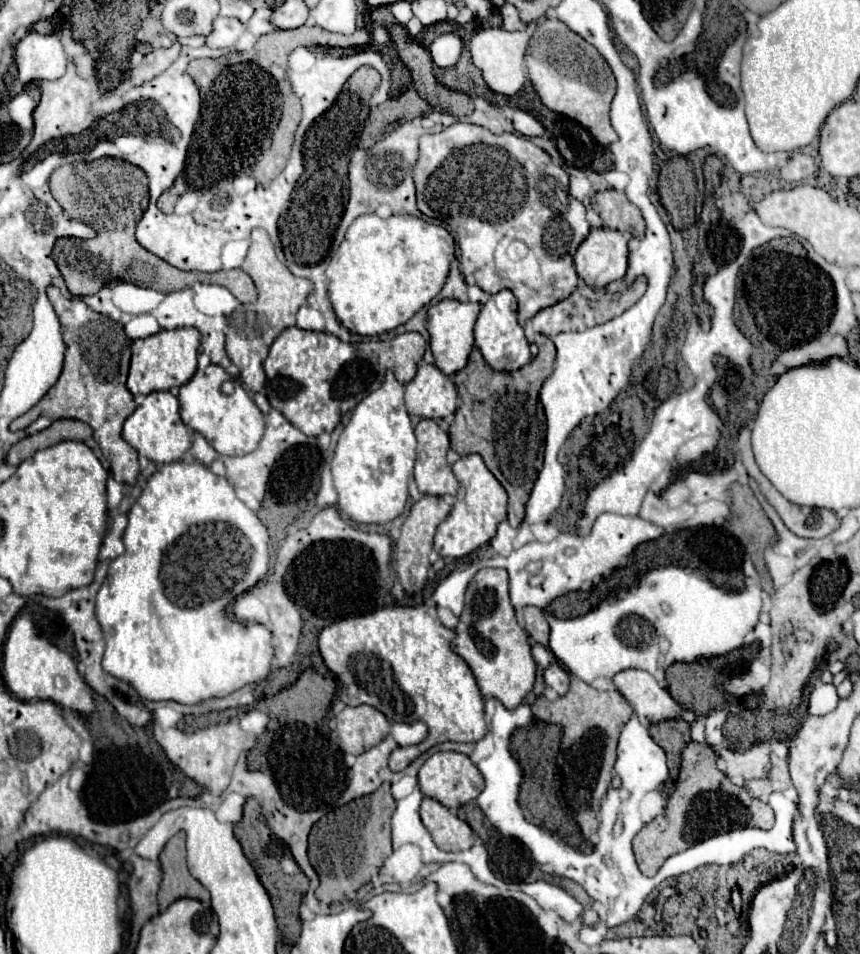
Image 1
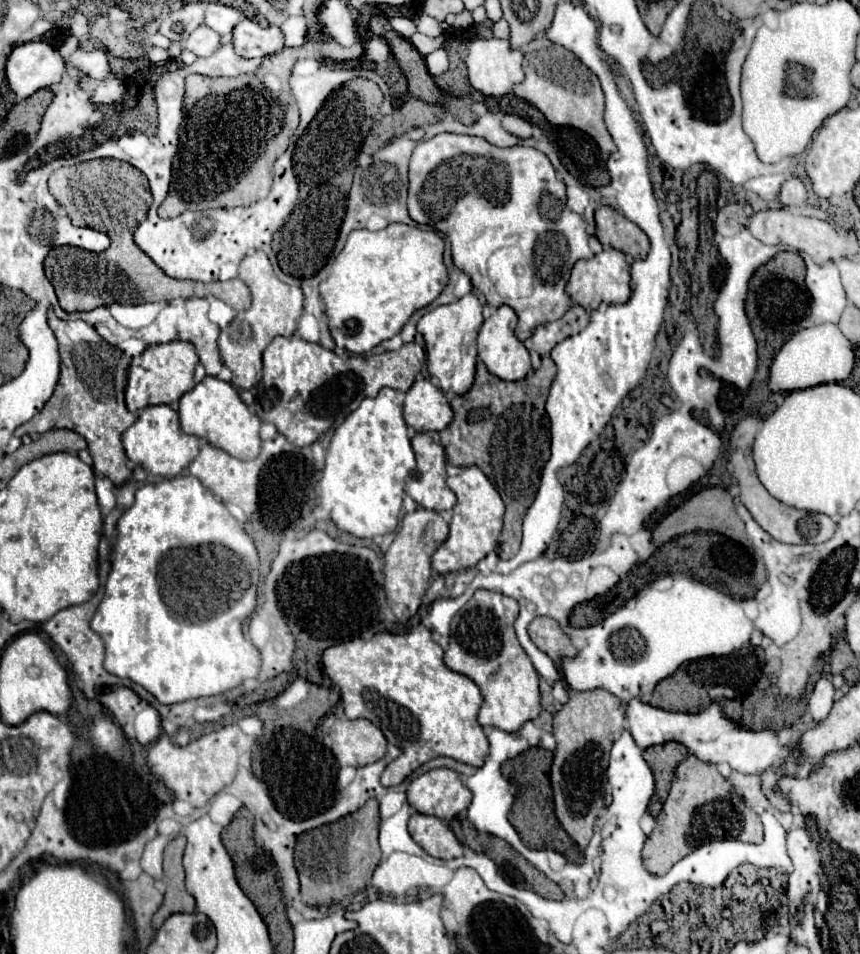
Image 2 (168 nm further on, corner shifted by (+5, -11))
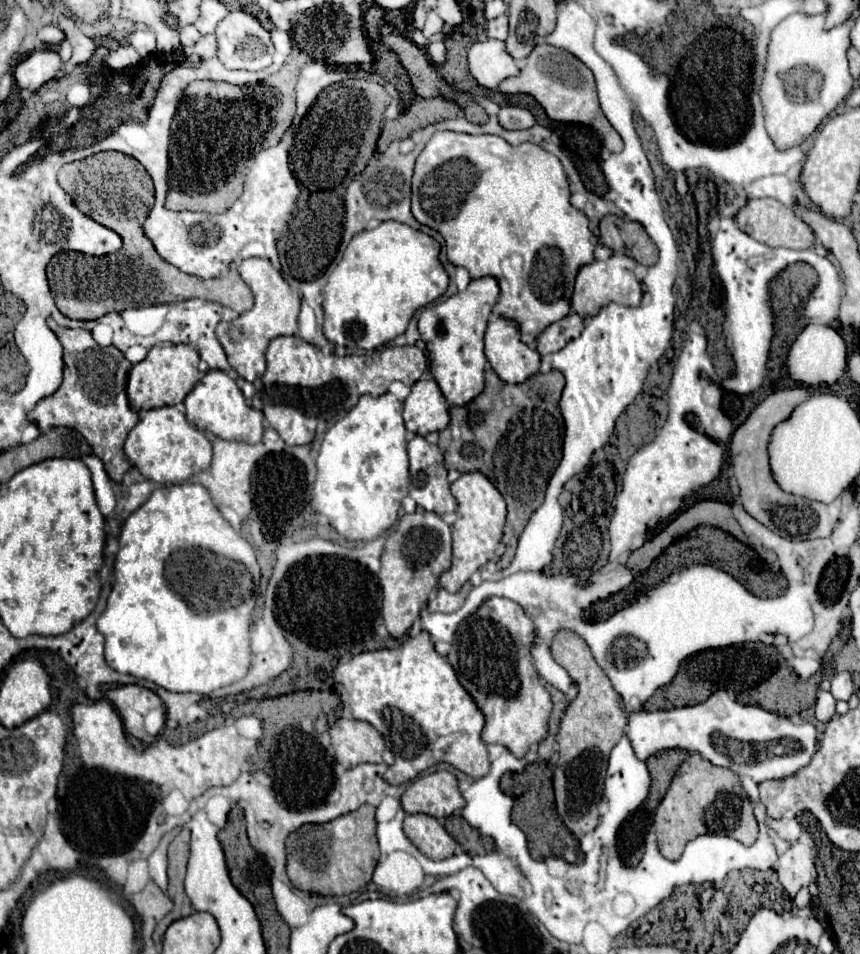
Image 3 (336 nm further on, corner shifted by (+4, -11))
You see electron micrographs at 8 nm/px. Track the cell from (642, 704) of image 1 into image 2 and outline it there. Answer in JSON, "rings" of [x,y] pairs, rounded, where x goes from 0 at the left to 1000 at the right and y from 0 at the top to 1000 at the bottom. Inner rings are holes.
{"rings":[[[736,731],[729,737],[729,764],[731,766],[736,764],[736,775],[745,785],[776,777],[790,777],[801,785],[803,791],[808,789],[815,798],[822,800],[827,798],[831,802],[848,800],[852,806],[862,810],[887,810],[894,804],[906,804],[920,787],[917,783],[908,783],[903,779],[903,770],[894,764],[871,766],[850,758],[848,754],[841,752],[836,737],[827,737],[820,745],[810,749],[801,749],[801,747],[773,745]]]}

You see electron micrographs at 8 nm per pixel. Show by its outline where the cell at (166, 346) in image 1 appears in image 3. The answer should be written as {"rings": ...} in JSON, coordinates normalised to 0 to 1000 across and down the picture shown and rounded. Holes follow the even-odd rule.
{"rings":[[[179,362],[170,376],[158,381],[149,393],[149,416],[156,431],[165,429],[181,429],[191,425],[207,425],[214,420],[214,416],[226,408],[226,404],[233,399],[235,391],[230,387],[233,372],[219,364],[219,362]]]}

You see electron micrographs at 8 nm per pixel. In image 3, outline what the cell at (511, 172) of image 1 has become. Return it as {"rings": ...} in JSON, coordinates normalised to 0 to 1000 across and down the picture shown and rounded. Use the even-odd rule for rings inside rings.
{"rings":[[[509,137],[484,167],[479,223],[491,236],[507,240],[516,248],[526,278],[544,282],[549,292],[565,288],[579,292],[581,313],[574,330],[598,334],[612,362],[621,360],[640,339],[660,330],[672,282],[691,274],[693,255],[686,253],[691,246],[684,240],[681,225],[663,215],[663,198],[653,171],[621,150],[595,154],[579,142]]]}

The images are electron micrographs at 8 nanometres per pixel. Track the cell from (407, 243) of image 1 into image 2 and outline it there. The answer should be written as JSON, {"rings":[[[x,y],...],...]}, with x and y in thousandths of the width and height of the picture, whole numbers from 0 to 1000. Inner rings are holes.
{"rings":[[[455,234],[443,242],[415,240],[408,242],[399,263],[387,276],[385,288],[371,299],[373,313],[378,316],[378,328],[383,332],[383,345],[392,360],[408,370],[427,370],[443,357],[462,351],[476,332],[497,322],[520,299],[520,280],[515,276],[517,255],[506,242],[476,238],[469,234]]]}

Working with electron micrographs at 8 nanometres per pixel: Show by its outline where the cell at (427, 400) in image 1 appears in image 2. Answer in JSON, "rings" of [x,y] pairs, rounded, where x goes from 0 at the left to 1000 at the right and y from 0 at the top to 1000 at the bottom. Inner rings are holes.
{"rings":[[[485,397],[471,412],[469,439],[485,454],[515,452],[524,443],[527,431],[510,406],[499,397]]]}

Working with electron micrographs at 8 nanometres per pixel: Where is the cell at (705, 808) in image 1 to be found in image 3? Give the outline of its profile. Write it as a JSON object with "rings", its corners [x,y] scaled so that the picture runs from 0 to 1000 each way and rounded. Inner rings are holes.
{"rings":[[[805,789],[786,808],[774,835],[763,848],[760,871],[770,896],[786,900],[805,877],[819,873],[847,875],[863,886],[874,886],[881,877],[881,863],[874,852],[874,842],[863,827],[860,814],[849,806],[828,802],[826,798],[816,796],[814,789]]]}

